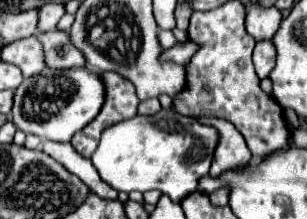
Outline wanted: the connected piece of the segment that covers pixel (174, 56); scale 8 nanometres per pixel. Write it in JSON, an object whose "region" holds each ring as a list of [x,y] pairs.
{"region":[[[178,42],[176,46],[162,50],[160,58],[162,58],[164,62],[186,64],[186,62],[192,58],[192,54],[194,54],[196,50],[198,50],[198,46],[196,46],[196,44],[192,44],[192,42]]]}

